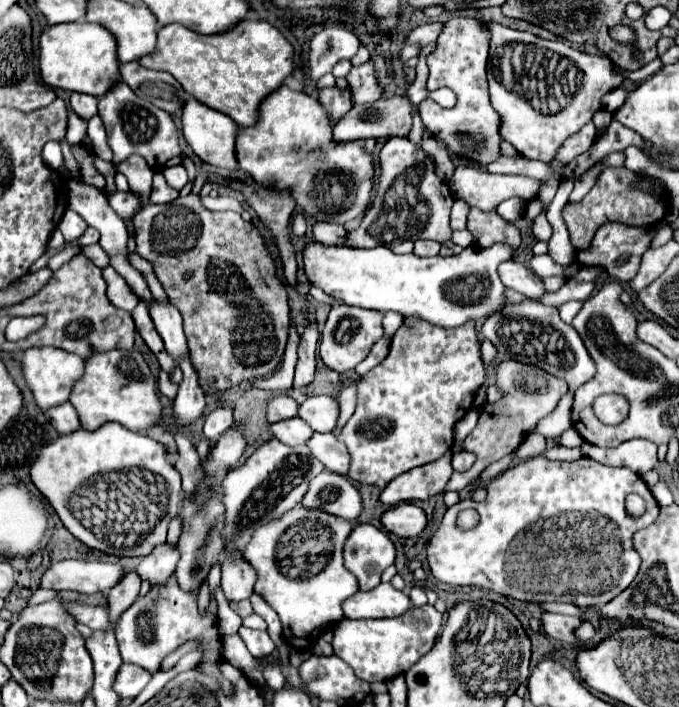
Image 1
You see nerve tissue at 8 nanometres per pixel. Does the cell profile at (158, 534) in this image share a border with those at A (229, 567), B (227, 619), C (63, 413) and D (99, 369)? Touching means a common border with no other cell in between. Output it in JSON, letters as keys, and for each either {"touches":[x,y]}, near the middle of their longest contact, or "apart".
{"A":"apart","B":"apart","C":{"touches":[69,432]},"D":{"touches":[112,421]}}

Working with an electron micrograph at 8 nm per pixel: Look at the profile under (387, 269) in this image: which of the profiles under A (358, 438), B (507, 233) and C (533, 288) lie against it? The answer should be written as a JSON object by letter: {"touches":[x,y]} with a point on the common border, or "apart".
{"A":{"touches":[441,326]},"B":{"touches":[495,243]},"C":{"touches":[497,272]}}

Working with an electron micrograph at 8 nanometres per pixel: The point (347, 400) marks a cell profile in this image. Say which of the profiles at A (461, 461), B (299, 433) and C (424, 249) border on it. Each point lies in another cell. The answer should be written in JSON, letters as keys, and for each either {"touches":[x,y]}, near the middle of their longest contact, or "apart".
{"A":"apart","B":"apart","C":"apart"}

